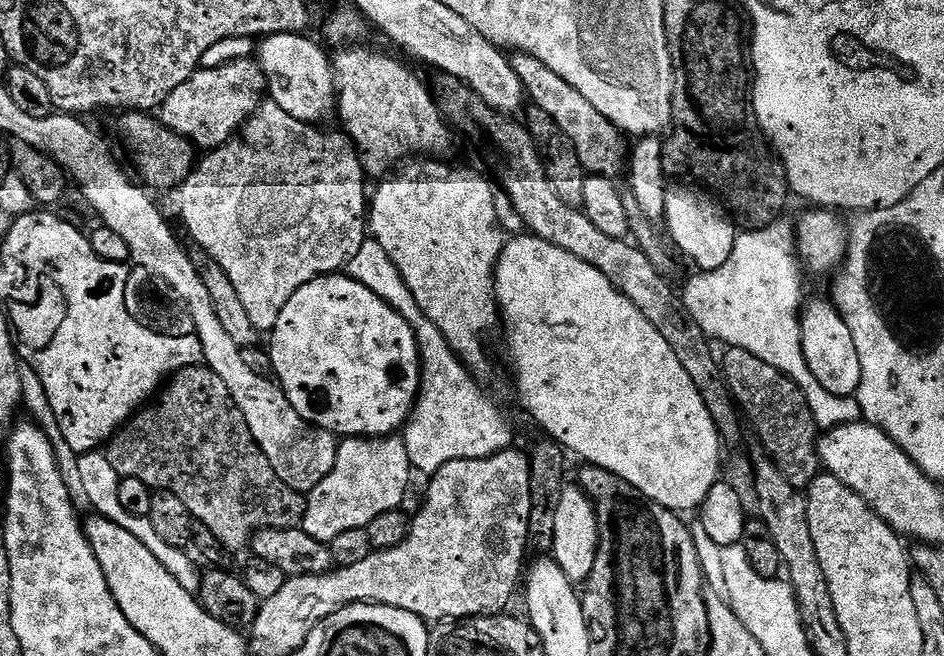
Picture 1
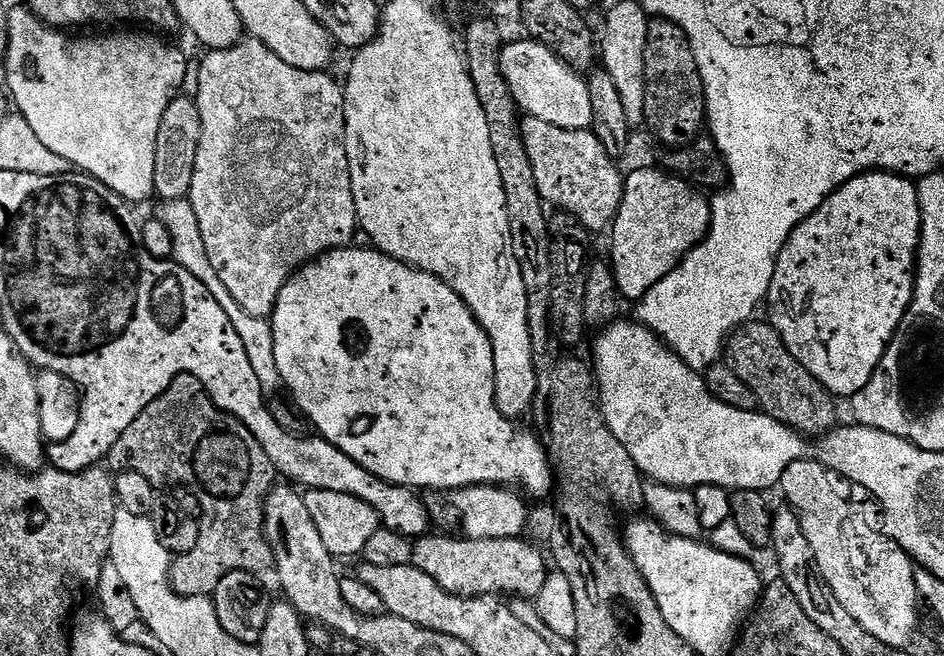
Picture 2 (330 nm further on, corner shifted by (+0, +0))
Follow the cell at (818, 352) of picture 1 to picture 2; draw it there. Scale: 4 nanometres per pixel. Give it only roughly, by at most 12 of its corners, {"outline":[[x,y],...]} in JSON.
{"outline":[[863,172],[792,231],[767,319],[833,397],[916,293],[917,185]]}

